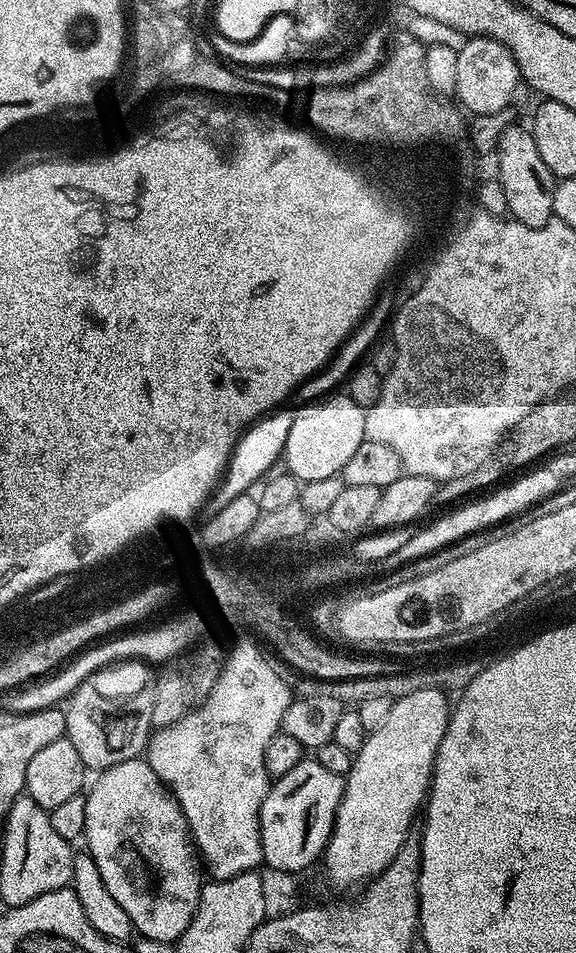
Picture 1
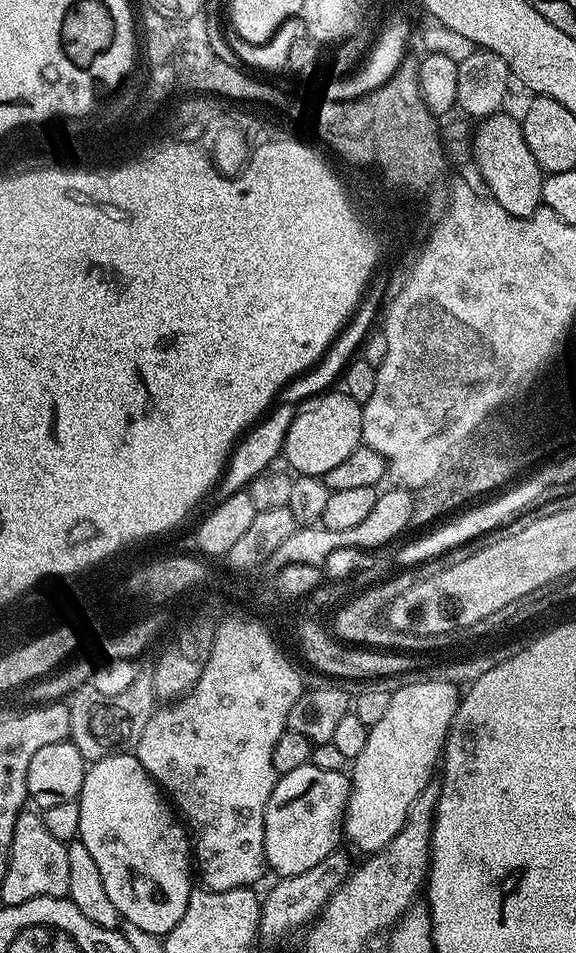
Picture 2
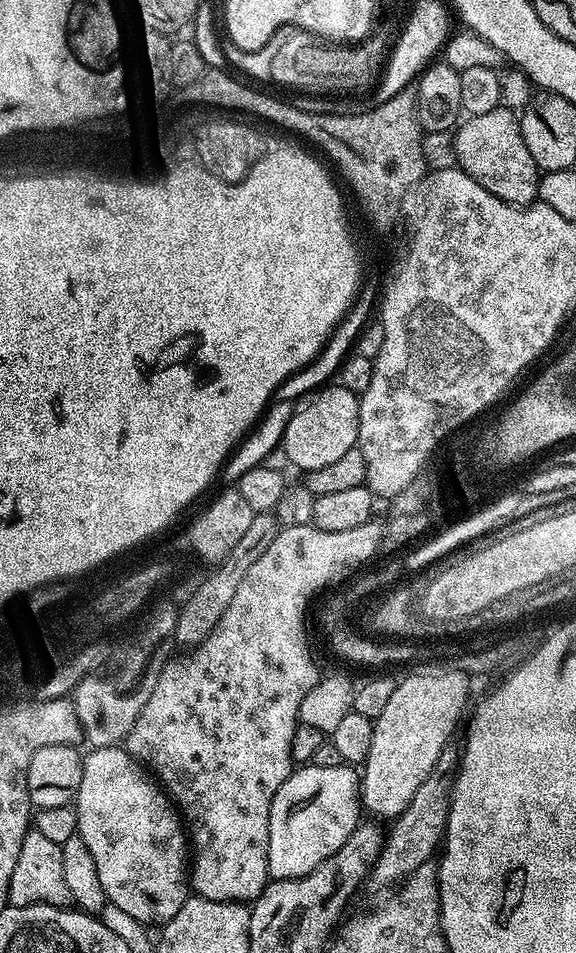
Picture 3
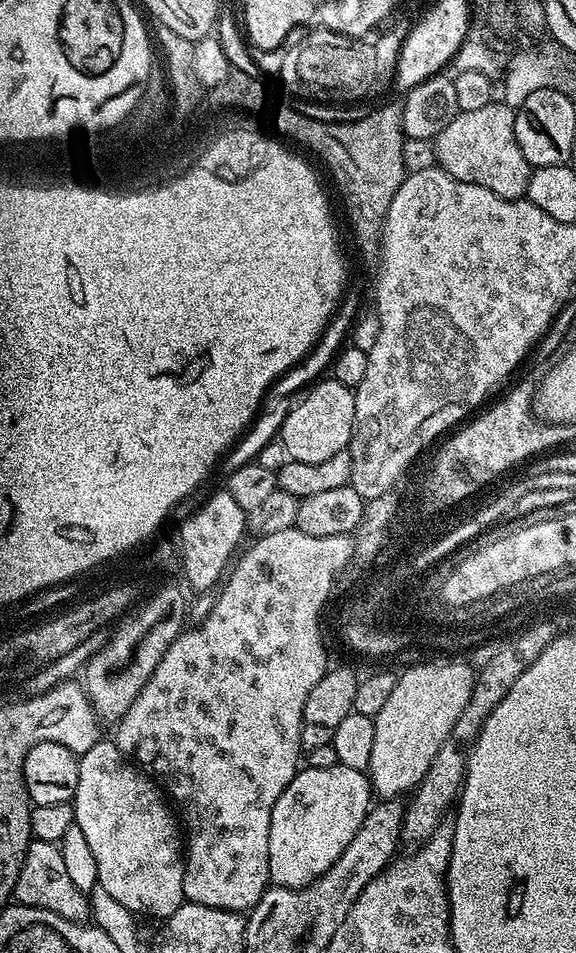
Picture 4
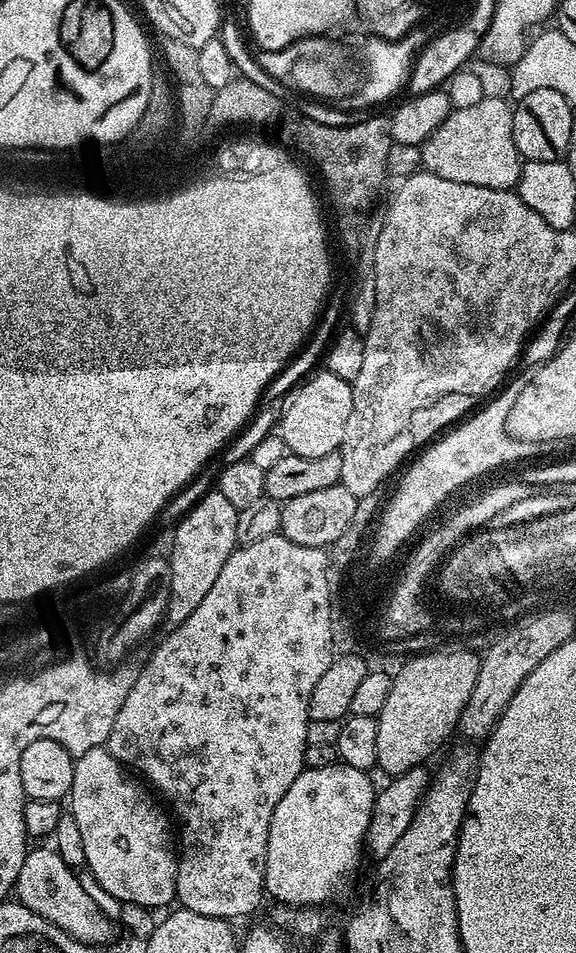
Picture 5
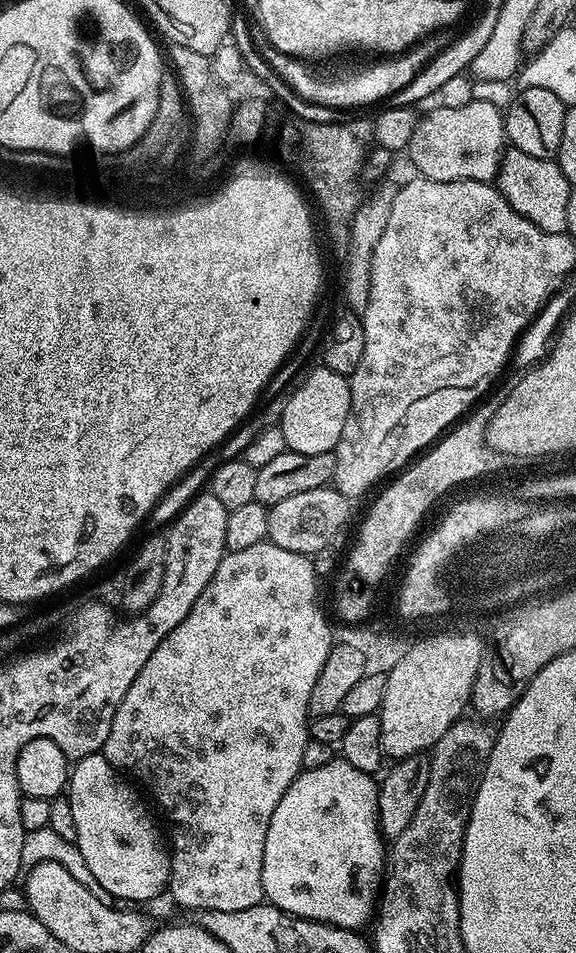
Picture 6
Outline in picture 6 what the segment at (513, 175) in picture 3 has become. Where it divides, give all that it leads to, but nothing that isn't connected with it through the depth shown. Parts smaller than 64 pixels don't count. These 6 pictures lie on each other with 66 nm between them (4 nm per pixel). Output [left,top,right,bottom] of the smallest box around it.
[406,100,506,182]

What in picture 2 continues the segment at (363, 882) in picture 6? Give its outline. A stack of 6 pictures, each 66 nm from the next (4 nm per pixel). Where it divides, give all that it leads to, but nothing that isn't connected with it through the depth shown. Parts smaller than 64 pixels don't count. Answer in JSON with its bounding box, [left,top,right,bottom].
[264,762,350,878]

